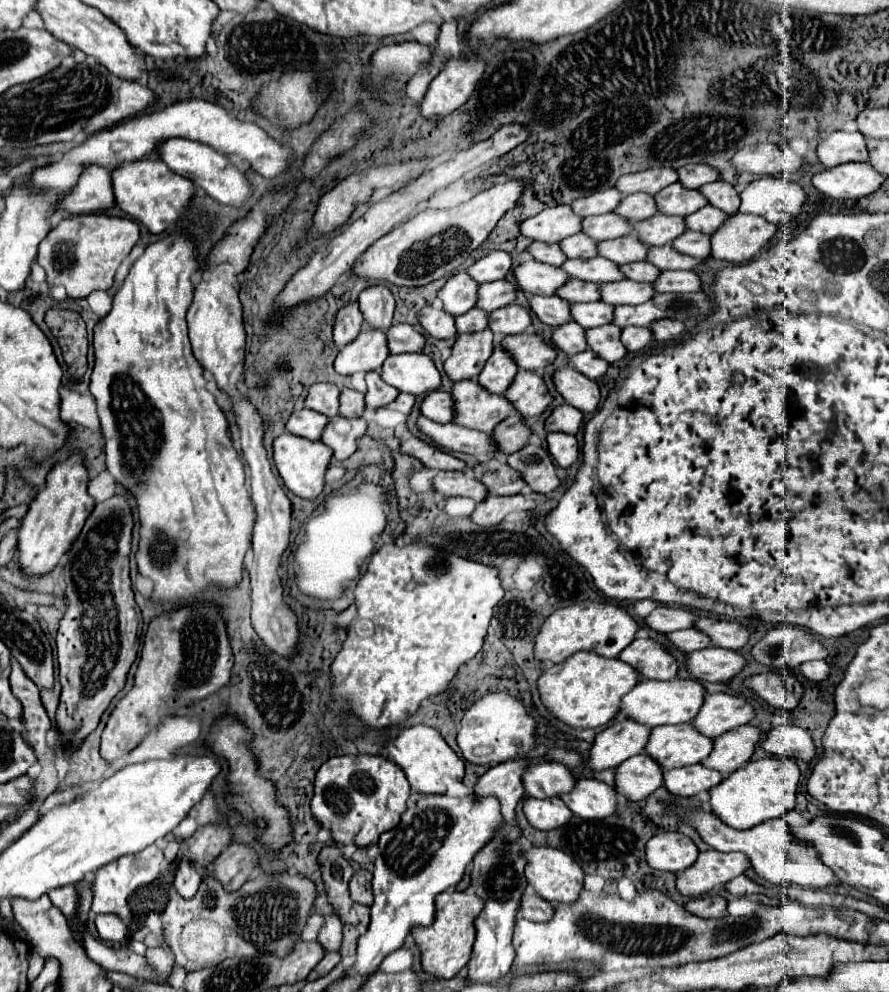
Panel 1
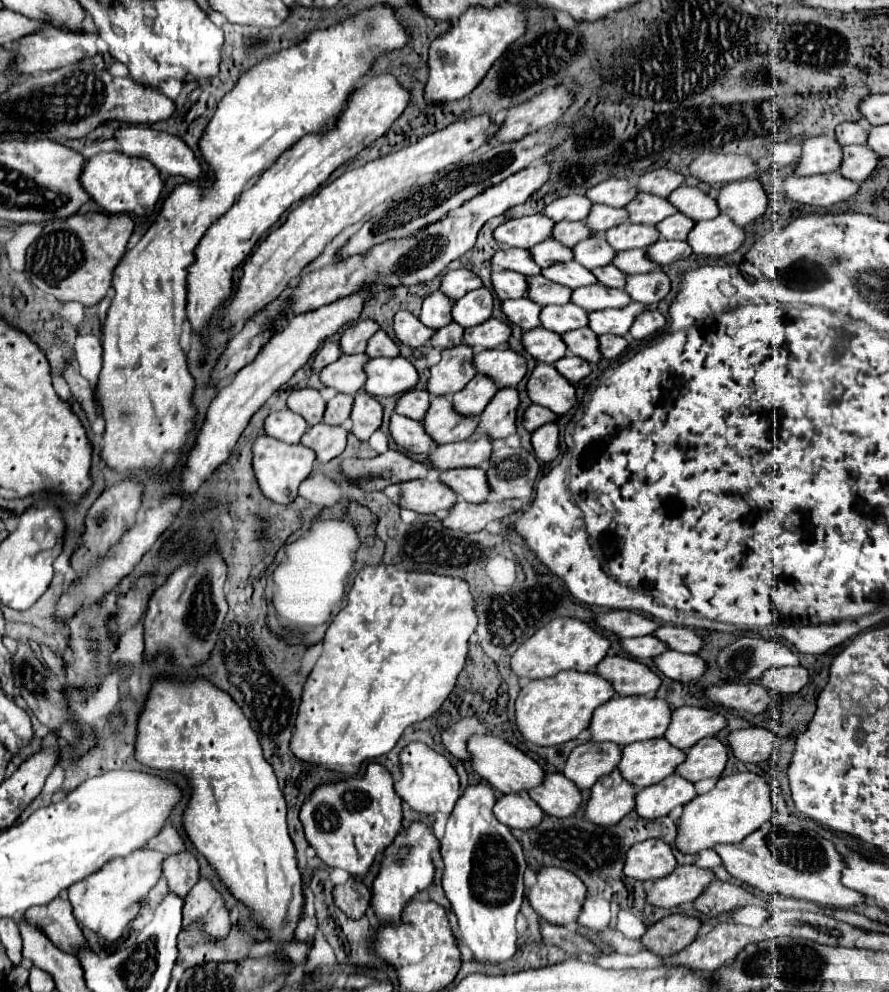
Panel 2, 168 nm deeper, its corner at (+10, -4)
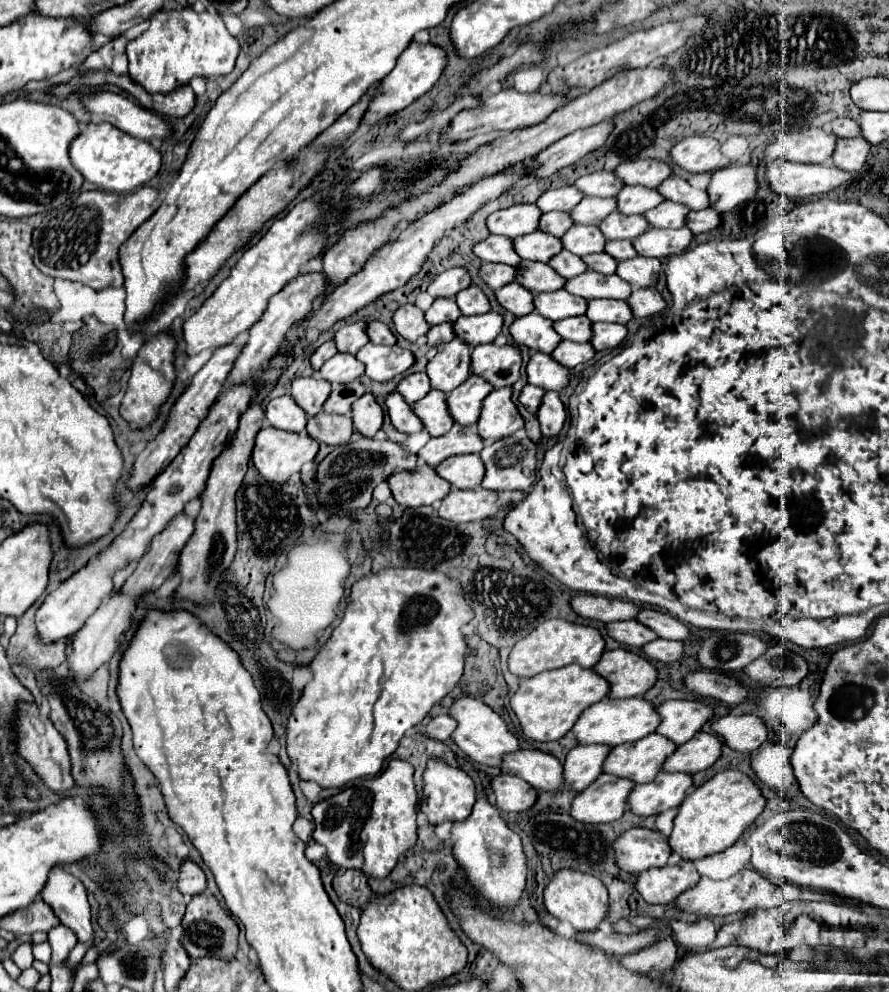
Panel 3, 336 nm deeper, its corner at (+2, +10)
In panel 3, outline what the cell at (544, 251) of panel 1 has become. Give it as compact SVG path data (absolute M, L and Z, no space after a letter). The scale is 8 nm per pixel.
M487 236L483 242L473 246L473 254L483 262L499 262L515 268L521 262L517 252L513 250L513 240L505 236Z

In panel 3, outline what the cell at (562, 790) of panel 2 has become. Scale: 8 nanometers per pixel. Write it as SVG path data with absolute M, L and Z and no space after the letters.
M521 748L501 760L501 772L521 776L535 790L557 792L563 782L563 766L549 752Z

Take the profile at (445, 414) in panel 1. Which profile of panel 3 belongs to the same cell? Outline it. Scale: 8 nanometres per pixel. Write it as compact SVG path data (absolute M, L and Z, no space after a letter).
M415 372L415 374L405 376L397 384L397 390L403 394L407 404L413 404L413 402L421 400L431 390L431 386L429 386L429 378L427 378L425 372Z

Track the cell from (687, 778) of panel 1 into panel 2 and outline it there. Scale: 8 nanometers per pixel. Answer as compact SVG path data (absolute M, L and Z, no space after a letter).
M673 774L659 784L647 786L637 794L637 814L641 818L661 818L667 816L677 804L687 804L697 796L695 784Z

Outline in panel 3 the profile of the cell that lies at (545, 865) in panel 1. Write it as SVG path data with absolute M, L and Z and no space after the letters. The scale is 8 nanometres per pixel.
M559 870L553 880L547 884L545 892L545 908L551 916L557 920L569 922L577 932L595 932L599 924L605 920L607 910L609 910L609 898L607 898L607 888L603 882L591 874L575 872L575 870Z

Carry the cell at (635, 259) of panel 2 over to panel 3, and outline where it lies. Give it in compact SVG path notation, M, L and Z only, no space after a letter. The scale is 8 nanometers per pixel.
M613 240L613 242L607 242L605 244L605 252L609 256L613 256L617 262L629 260L629 258L637 256L637 250L633 248L633 242L629 242L629 240Z

